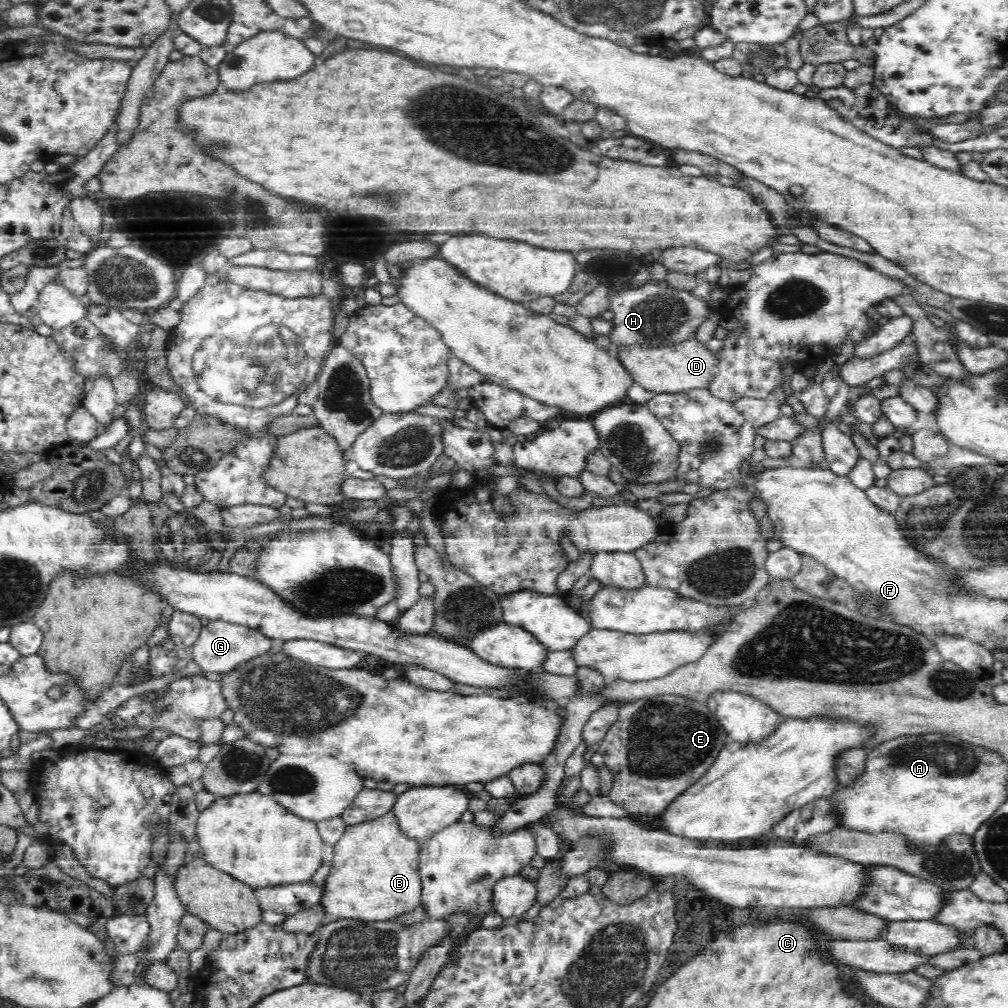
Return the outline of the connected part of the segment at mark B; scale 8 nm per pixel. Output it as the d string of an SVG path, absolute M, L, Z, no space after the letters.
M394 812L375 820L347 826L335 844L331 871L321 900L334 918L388 921L419 906L421 841L406 835Z

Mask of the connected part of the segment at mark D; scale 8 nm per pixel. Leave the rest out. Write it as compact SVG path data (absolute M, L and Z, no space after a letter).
M689 339L672 347L629 347L614 350L618 358L634 375L636 382L654 393L678 393L706 390L718 376L720 357L700 340Z

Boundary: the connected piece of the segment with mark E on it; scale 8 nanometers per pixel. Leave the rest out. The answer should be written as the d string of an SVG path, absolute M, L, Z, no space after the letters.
M658 693L643 696L624 703L615 720L604 734L598 750L591 757L591 765L604 768L612 776L610 800L629 815L643 814L661 816L681 794L697 783L702 775L714 764L720 750L727 742L722 723L708 712L703 702L682 694Z

